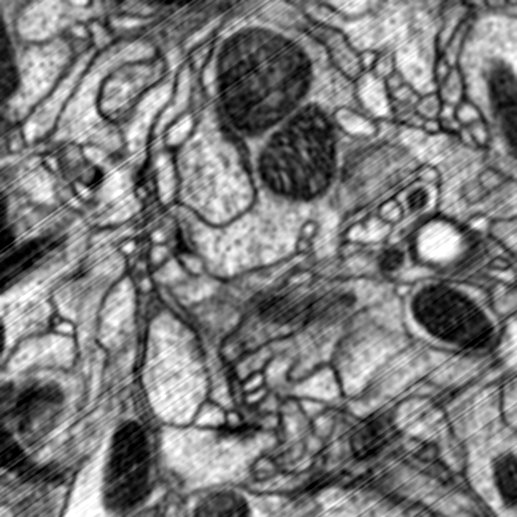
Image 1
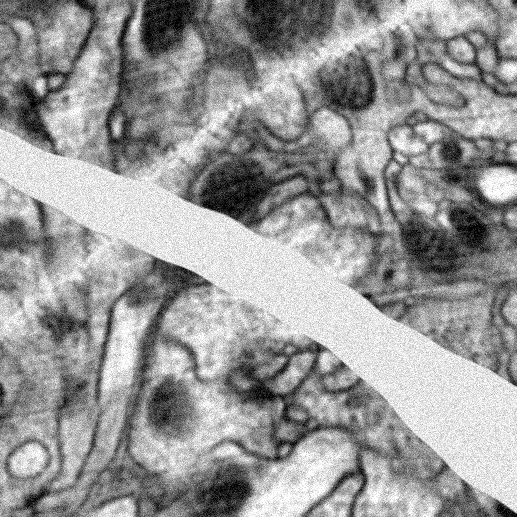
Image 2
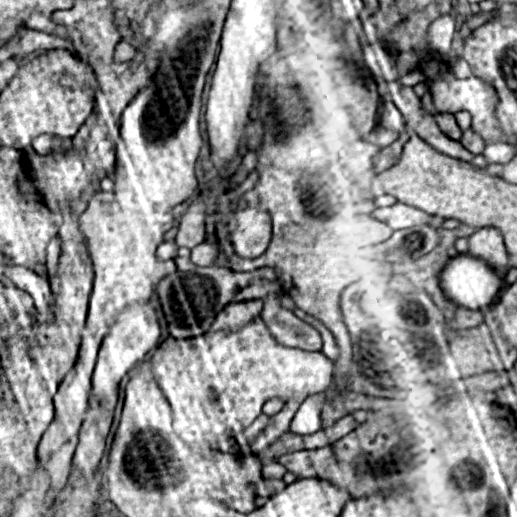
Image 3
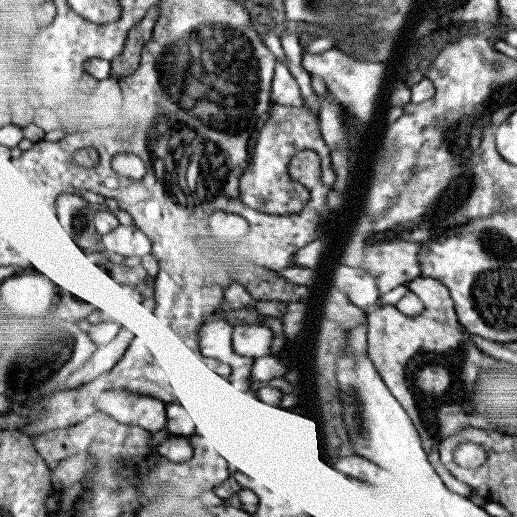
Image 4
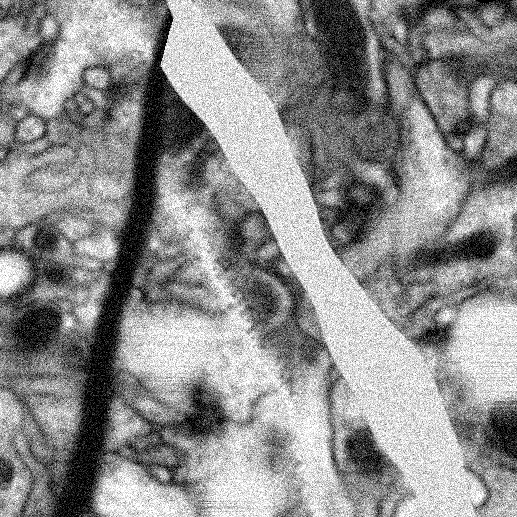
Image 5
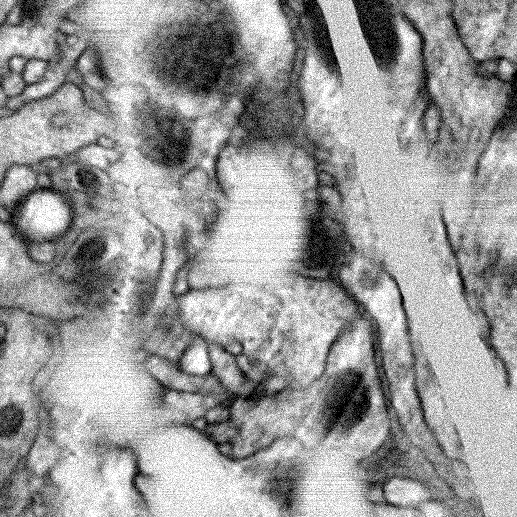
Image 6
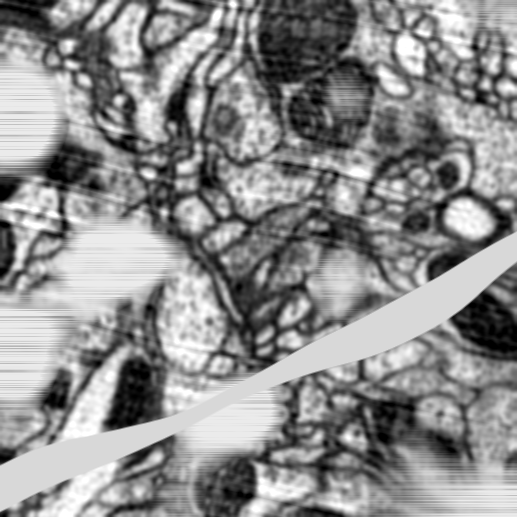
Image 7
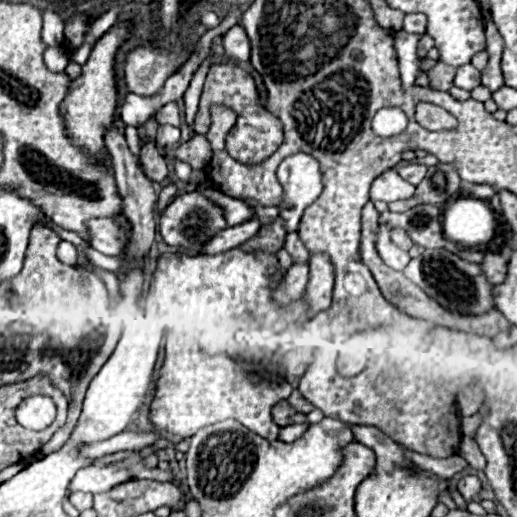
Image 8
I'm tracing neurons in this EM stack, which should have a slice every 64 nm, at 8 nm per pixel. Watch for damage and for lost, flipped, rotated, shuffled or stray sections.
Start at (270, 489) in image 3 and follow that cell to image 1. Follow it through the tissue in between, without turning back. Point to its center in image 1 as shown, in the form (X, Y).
(262, 469)

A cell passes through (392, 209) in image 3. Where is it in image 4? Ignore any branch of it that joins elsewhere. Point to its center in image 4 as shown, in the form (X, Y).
(105, 222)

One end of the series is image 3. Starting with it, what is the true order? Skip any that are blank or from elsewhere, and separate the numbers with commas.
3, 6, 2, 5, 8, 4, 7, 1

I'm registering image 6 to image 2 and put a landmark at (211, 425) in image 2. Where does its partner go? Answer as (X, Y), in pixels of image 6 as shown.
(305, 418)

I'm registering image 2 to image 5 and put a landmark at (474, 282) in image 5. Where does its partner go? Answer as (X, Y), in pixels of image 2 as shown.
(14, 282)

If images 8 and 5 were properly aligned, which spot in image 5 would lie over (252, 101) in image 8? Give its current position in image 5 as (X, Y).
(200, 176)

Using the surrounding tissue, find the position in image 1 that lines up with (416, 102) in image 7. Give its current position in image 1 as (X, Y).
(381, 141)

